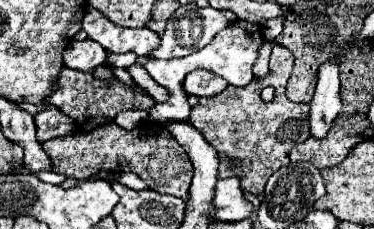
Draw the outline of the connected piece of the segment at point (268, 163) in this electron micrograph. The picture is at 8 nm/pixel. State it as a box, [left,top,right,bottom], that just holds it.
[190,40,310,194]

